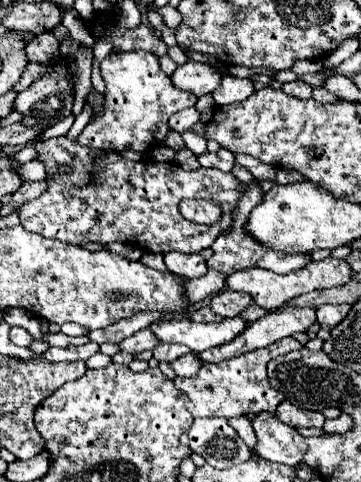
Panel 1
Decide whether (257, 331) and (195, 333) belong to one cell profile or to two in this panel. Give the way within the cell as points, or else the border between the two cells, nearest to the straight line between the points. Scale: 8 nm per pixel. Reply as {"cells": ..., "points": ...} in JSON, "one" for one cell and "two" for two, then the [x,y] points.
{"cells":"two","points":[[197,353],[220,347],[222,344],[231,343],[232,340],[236,339],[236,336],[247,331],[249,323]]}

